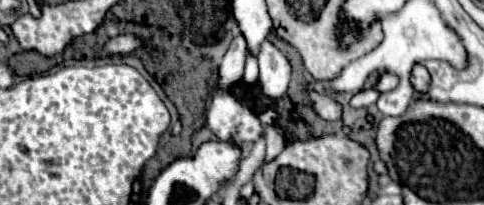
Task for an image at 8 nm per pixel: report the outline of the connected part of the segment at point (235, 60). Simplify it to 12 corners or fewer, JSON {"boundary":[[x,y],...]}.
{"boundary":[[236,33],[220,65],[220,89],[244,73],[246,41]]}

